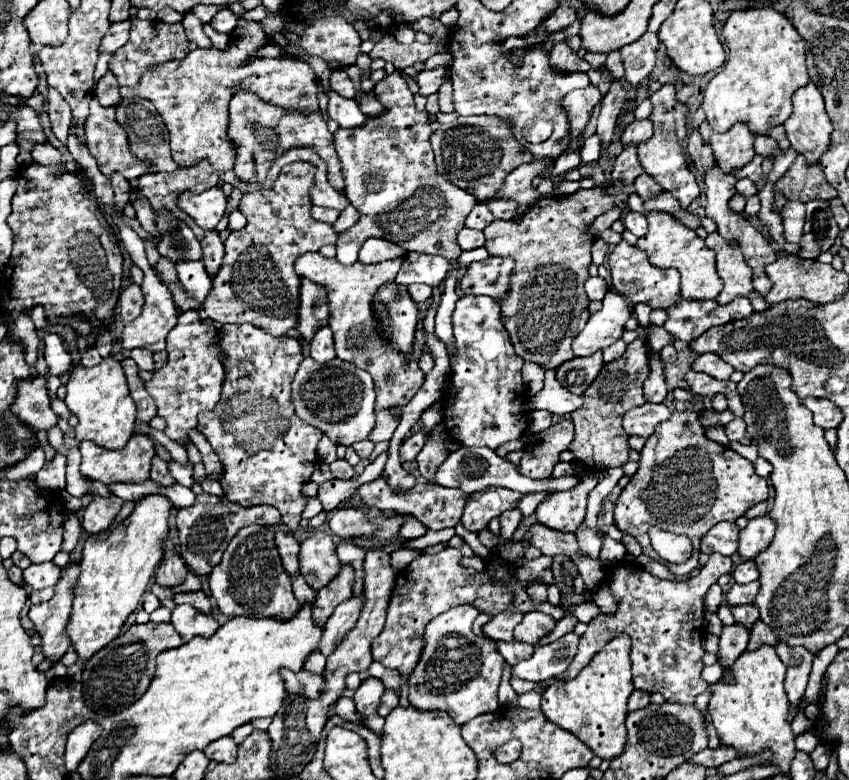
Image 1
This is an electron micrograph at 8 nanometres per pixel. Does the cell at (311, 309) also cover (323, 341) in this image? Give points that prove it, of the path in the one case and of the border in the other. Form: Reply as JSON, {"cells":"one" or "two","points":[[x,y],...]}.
{"cells":"two","points":[[310,343],[313,340],[315,333],[319,331],[320,328],[328,326]]}

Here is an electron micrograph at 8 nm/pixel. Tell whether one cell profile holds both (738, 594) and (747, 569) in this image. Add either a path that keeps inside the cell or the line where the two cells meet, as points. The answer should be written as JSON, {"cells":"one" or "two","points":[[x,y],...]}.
{"cells":"two","points":[[735,583],[747,584],[759,580]]}

